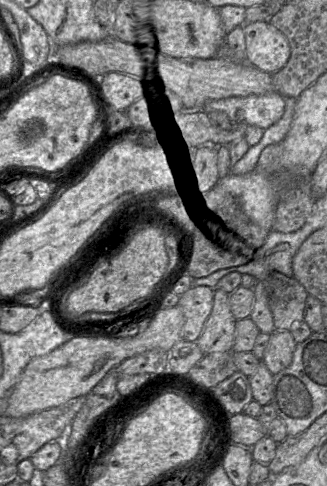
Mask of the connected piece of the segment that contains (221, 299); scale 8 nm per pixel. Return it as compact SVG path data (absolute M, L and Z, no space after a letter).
M214 289L212 311L196 341L204 355L232 351L235 321L229 308L229 294Z

